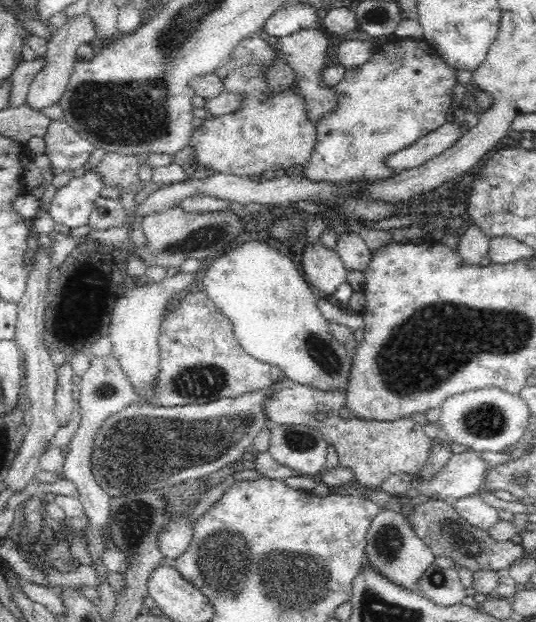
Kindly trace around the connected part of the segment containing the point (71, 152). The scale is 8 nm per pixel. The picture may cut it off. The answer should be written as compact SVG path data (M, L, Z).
M64 119L51 120L43 136L45 154L51 166L64 173L82 168L94 152L94 145L82 138Z

